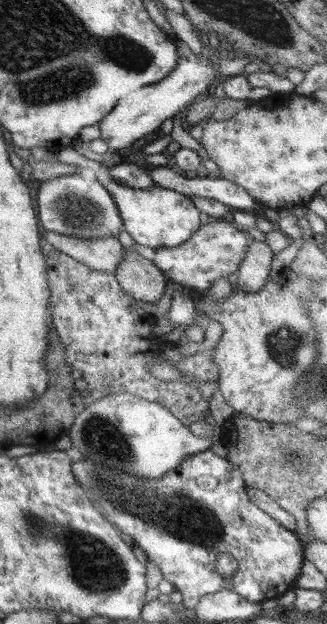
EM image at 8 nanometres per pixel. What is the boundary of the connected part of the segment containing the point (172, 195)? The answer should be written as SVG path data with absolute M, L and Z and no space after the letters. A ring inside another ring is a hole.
M73 147L63 148L55 151L55 153L58 161L64 162L64 164L74 165L76 168L85 166L90 170L94 170L98 181L104 182L102 185L110 191L112 200L118 207L124 230L130 234L137 244L154 250L160 248L172 249L187 242L192 237L192 234L201 227L200 210L194 206L190 197L184 196L184 194L180 194L176 190L158 185L150 186L146 190L124 186L111 178L105 163L100 164L94 160L88 160Z

